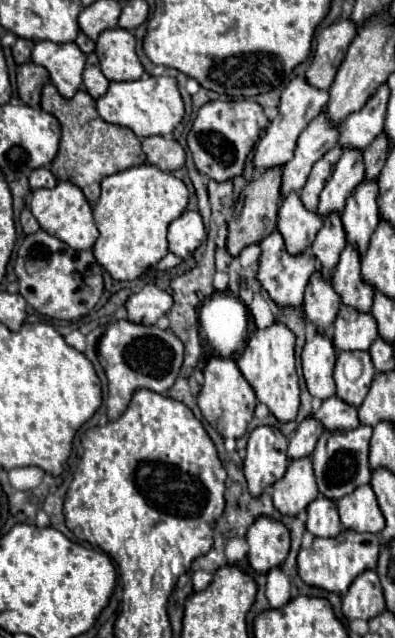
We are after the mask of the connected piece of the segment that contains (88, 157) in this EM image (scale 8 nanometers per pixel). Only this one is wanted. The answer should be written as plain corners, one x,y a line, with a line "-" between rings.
48,83
42,89
40,105
44,111
52,113
62,125
60,149
50,165
50,171
56,179
78,185
84,191
90,205
98,203
100,183
104,177
146,163
146,155
140,149
140,139
128,127
106,123
96,111
96,101
86,91
80,89
72,99
64,99
58,93
58,89

